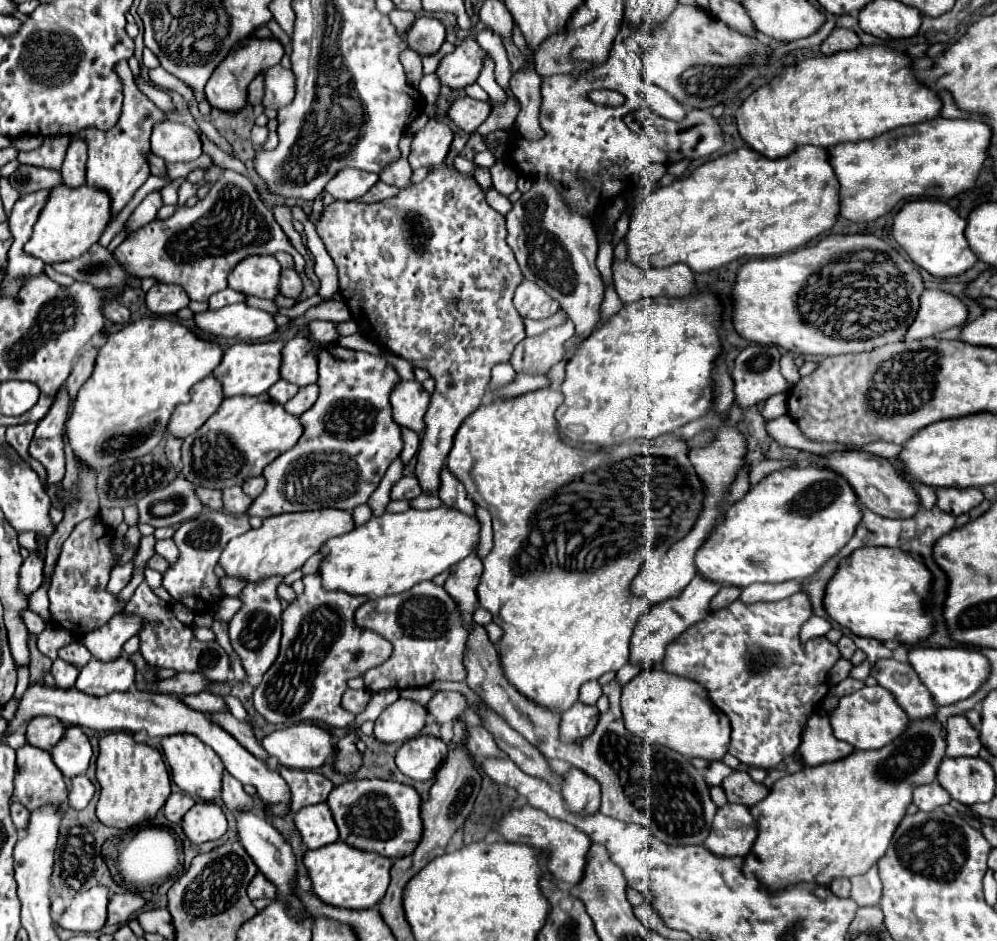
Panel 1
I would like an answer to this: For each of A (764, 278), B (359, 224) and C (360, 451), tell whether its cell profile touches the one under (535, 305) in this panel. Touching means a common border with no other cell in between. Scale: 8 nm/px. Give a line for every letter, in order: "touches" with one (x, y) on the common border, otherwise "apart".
A: apart
B: touches (513, 303)
C: apart

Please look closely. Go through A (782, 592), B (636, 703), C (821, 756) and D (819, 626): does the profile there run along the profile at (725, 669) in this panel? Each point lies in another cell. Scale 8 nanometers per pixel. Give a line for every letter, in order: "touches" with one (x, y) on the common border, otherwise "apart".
A: touches (768, 601)
B: touches (709, 698)
C: touches (804, 728)
D: touches (800, 630)

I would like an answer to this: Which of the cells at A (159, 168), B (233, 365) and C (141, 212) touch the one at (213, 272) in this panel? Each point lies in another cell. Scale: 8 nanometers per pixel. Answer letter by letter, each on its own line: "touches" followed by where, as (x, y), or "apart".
A: apart
B: apart
C: touches (143, 225)

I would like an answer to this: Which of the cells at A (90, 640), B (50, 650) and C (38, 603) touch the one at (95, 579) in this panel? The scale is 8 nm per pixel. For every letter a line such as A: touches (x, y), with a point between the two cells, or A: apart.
A: touches (100, 626)
B: touches (64, 628)
C: touches (49, 600)

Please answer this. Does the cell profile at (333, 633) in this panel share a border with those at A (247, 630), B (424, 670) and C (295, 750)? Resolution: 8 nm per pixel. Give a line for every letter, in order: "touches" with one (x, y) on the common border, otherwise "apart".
A: touches (279, 644)
B: touches (373, 632)
C: touches (306, 721)

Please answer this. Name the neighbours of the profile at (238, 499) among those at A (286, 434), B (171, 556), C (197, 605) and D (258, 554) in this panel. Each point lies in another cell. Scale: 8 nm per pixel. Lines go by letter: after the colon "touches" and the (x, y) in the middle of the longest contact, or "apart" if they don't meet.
A: touches (231, 486)
B: apart
C: touches (233, 513)
D: apart

